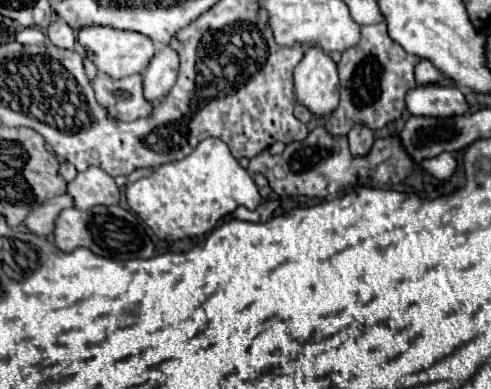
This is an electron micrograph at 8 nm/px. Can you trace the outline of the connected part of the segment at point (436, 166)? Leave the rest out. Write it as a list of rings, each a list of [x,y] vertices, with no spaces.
[[[443,151],[437,157],[423,159],[421,161],[421,169],[431,173],[437,179],[449,179],[455,173],[455,169],[457,169],[457,161],[447,151]]]

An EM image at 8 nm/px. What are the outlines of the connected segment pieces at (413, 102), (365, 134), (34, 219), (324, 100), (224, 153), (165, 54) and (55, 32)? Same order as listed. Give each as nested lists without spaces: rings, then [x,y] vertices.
[[[417,85],[407,91],[407,111],[425,117],[451,117],[469,111],[469,105],[457,85]]]
[[[355,123],[347,137],[349,137],[349,149],[353,155],[367,155],[367,151],[373,145],[373,131],[363,123]]]
[[[69,193],[57,195],[47,203],[41,203],[39,207],[35,207],[35,211],[31,211],[31,215],[25,219],[25,227],[43,237],[51,235],[55,231],[57,215],[67,207],[73,207],[73,197]]]
[[[317,45],[305,49],[301,63],[295,67],[295,95],[313,115],[325,117],[339,105],[339,75],[335,61]]]
[[[205,139],[181,161],[161,165],[153,175],[127,185],[129,207],[161,239],[183,239],[203,235],[239,205],[255,209],[261,201],[253,177],[231,155],[221,139]]]
[[[165,45],[163,49],[159,49],[153,55],[153,59],[143,75],[145,97],[149,101],[157,101],[163,95],[167,95],[167,91],[175,85],[177,71],[179,71],[179,55],[173,47]]]
[[[55,19],[49,29],[47,29],[47,37],[53,45],[57,47],[63,47],[63,49],[73,49],[75,47],[75,39],[77,39],[77,33],[75,29],[71,29],[63,19]]]

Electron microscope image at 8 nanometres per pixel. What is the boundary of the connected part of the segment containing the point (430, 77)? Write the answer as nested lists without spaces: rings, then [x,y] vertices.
[[[425,59],[415,65],[415,81],[417,83],[449,83],[449,79],[433,63],[427,63]]]

